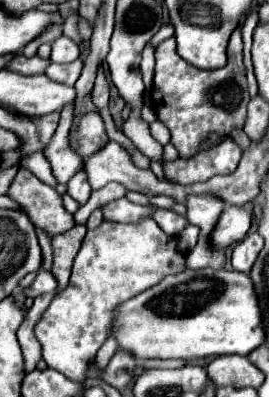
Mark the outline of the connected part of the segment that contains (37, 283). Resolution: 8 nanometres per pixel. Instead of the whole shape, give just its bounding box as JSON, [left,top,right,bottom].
[24,269,58,299]

